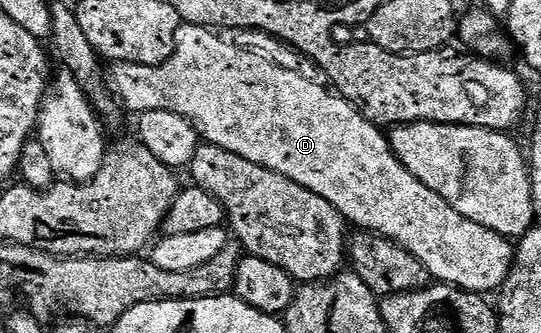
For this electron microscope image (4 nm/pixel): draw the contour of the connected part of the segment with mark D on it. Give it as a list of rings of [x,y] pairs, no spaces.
[[[185,23],[177,30],[177,44],[173,50],[172,57],[168,61],[160,63],[158,67],[139,65],[138,63],[114,63],[107,71],[108,86],[111,88],[114,96],[124,106],[126,103],[134,113],[142,111],[179,113],[179,117],[191,121],[191,125],[204,142],[215,145],[219,149],[227,149],[227,153],[235,153],[239,157],[247,157],[247,161],[251,161],[255,165],[263,165],[263,169],[271,169],[275,173],[279,173],[283,177],[287,177],[291,181],[311,189],[311,193],[319,193],[319,197],[331,201],[331,205],[335,205],[338,213],[352,226],[354,223],[354,228],[376,231],[377,234],[383,237],[394,239],[403,249],[407,249],[415,257],[419,257],[419,261],[423,261],[423,265],[428,269],[430,276],[434,280],[440,281],[445,285],[459,287],[462,291],[476,291],[478,293],[486,293],[485,291],[496,292],[503,286],[505,278],[509,276],[509,271],[513,267],[513,256],[515,254],[514,244],[510,240],[499,233],[488,231],[483,225],[475,225],[475,221],[467,221],[467,217],[463,217],[463,213],[455,213],[455,209],[451,209],[451,205],[447,205],[447,201],[443,201],[443,197],[439,197],[439,193],[427,189],[427,185],[423,185],[423,181],[415,178],[401,164],[399,157],[394,153],[393,147],[388,141],[386,132],[378,127],[377,124],[372,123],[371,120],[364,119],[361,112],[352,103],[348,103],[347,100],[330,90],[328,86],[325,86],[326,88],[320,87],[319,84],[312,83],[307,76],[300,75],[299,72],[292,71],[289,67],[280,67],[279,64],[272,63],[271,60],[264,59],[263,56],[256,55],[253,51],[244,51],[243,48],[236,47],[235,44],[228,43],[227,40],[220,39],[217,35],[220,34],[216,30],[208,27],[197,27],[194,23]]]

